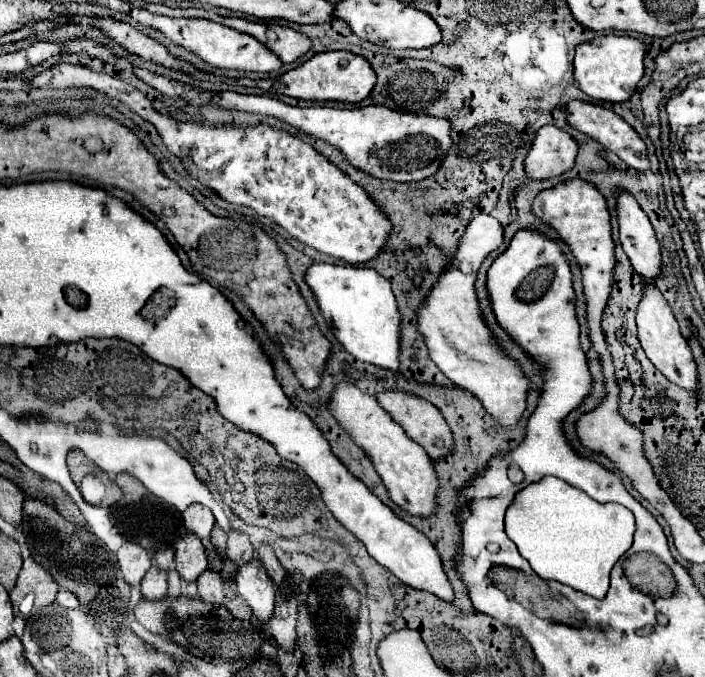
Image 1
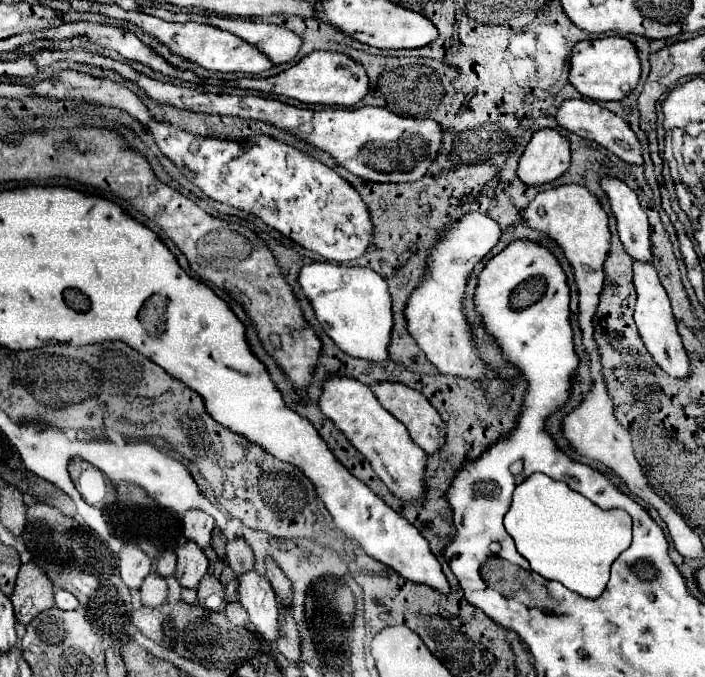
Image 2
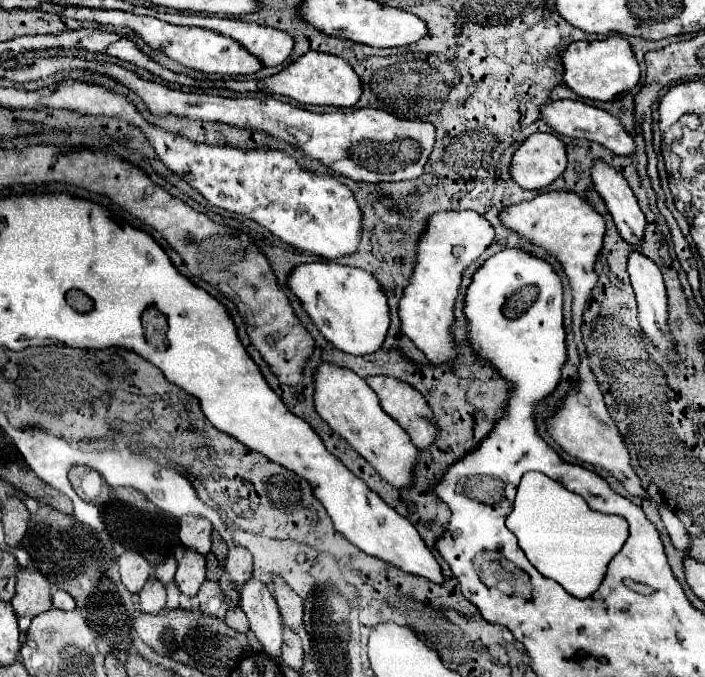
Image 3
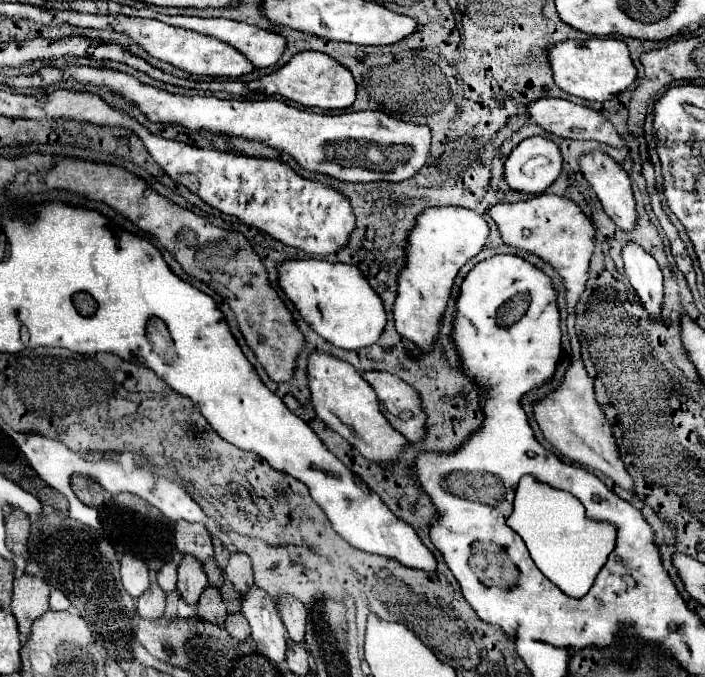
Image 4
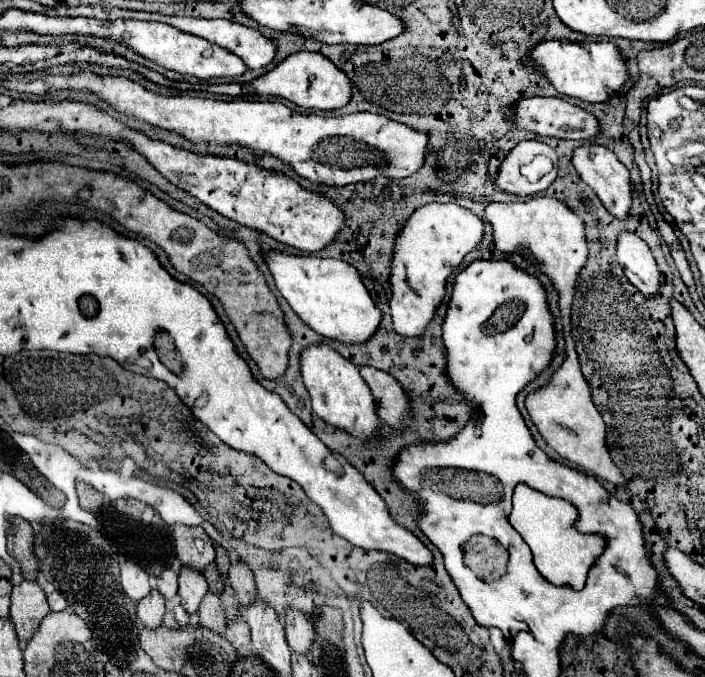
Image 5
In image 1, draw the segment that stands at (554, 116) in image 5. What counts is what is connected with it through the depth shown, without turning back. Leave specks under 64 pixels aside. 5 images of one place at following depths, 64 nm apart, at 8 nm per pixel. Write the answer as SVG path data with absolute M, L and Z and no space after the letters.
M572 100L568 102L566 106L566 116L568 116L568 124L584 134L588 134L590 138L598 140L600 144L604 144L604 148L612 150L618 158L622 158L628 166L632 166L634 170L640 170L640 172L646 172L650 168L650 160L646 156L646 144L644 140L636 134L636 130L626 122L622 120L616 112L604 108L604 106L598 106L598 104L592 104L592 102L580 102L580 100Z

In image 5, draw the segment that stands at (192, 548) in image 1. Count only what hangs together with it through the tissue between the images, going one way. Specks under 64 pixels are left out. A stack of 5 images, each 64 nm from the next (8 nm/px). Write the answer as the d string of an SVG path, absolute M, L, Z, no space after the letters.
M182 566L180 568L180 578L178 578L178 596L182 600L182 606L194 614L198 612L200 600L206 596L208 592L208 584L206 578L200 570L194 570L190 566Z

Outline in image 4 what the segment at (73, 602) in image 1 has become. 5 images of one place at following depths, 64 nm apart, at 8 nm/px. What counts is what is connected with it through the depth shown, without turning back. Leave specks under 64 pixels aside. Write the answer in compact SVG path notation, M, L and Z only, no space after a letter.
M54 590L52 594L50 594L50 608L52 610L68 610L72 604L70 604L70 600L68 600L68 596L64 594L64 592L60 592L60 590Z

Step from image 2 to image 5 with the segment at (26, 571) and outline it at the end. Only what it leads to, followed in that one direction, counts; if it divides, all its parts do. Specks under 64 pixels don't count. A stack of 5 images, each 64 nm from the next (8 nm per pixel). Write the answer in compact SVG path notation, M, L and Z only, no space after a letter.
M22 580L20 584L14 584L10 620L14 622L16 634L22 642L32 638L32 632L36 632L36 626L48 612L46 594L38 582Z

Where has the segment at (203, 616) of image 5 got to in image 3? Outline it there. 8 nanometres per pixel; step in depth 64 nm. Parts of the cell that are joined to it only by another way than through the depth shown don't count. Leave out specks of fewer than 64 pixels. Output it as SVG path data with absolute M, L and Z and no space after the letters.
M204 580L204 584L198 590L198 600L200 600L200 610L204 614L212 614L216 618L224 618L228 604L224 600L224 594L214 580Z

